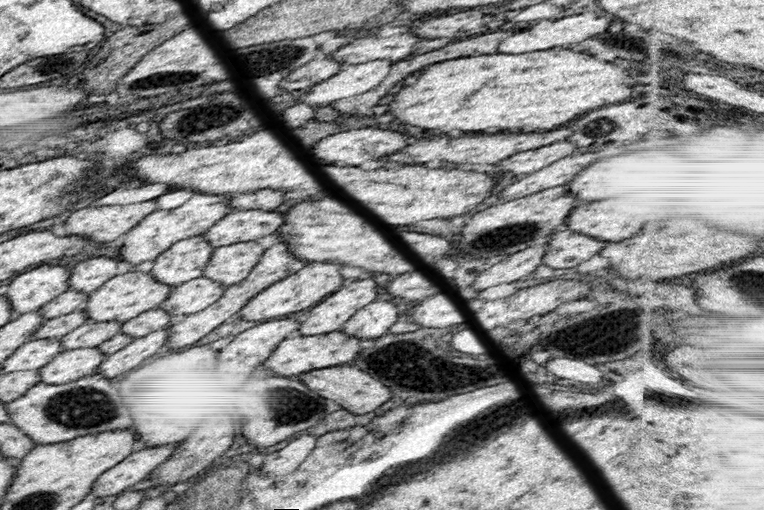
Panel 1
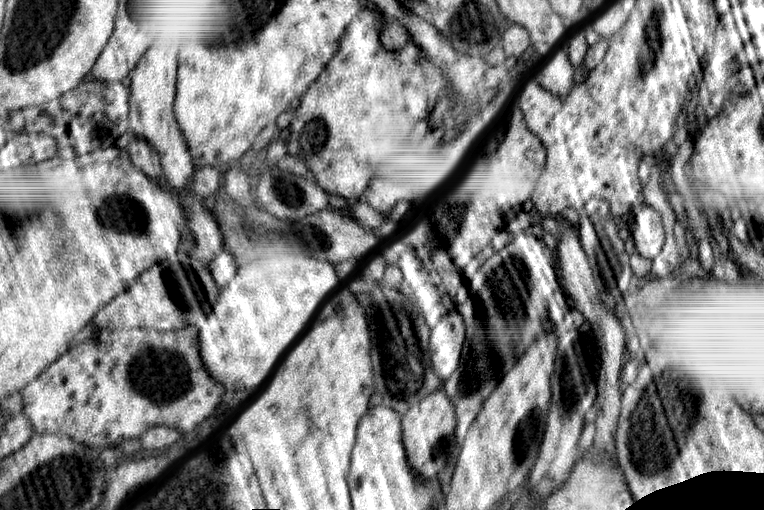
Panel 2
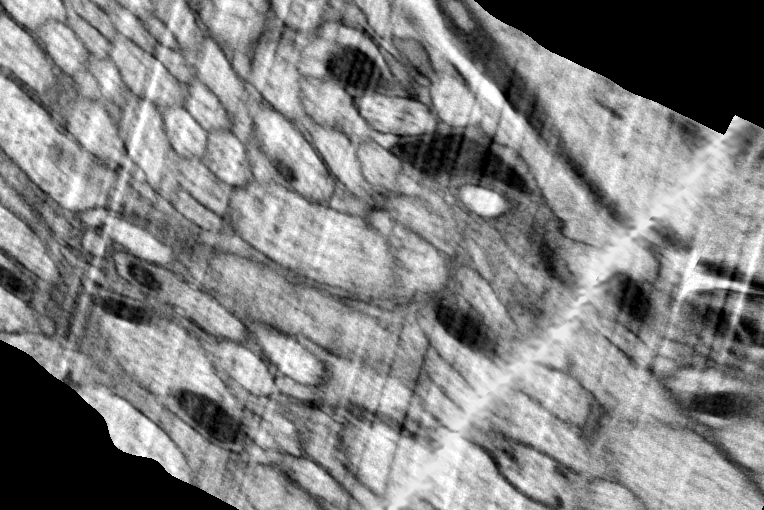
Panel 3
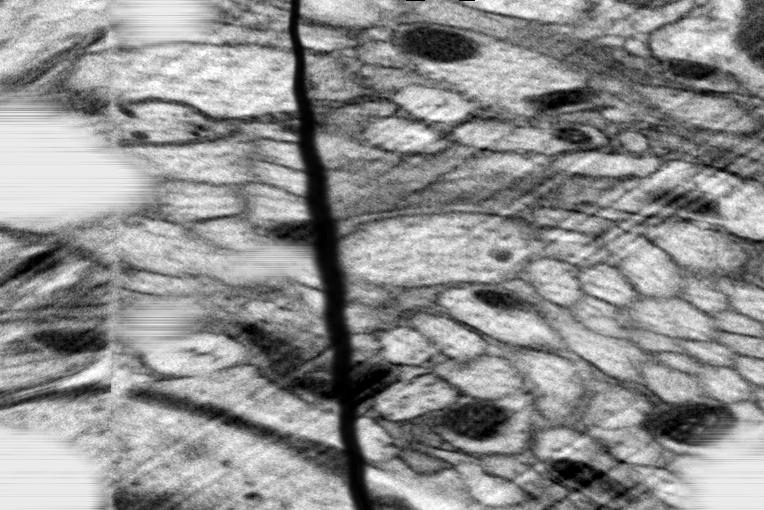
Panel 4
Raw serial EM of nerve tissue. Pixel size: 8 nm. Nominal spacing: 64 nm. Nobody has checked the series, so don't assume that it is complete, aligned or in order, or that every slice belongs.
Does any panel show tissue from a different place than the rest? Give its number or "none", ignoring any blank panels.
2

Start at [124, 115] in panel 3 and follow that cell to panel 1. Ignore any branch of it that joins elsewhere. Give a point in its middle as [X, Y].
[155, 232]

